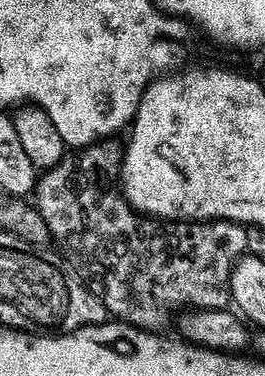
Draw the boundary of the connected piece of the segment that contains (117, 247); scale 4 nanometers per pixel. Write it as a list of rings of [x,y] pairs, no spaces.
[[[106,139],[96,145],[88,145],[72,157],[66,155],[62,158],[57,166],[42,172],[36,178],[35,188],[35,208],[37,214],[43,219],[43,223],[47,223],[47,231],[51,238],[52,244],[61,248],[63,256],[69,260],[68,268],[79,278],[81,284],[87,286],[97,298],[103,303],[106,314],[110,318],[124,321],[127,325],[133,325],[137,329],[146,331],[161,331],[165,324],[169,321],[169,312],[172,309],[184,310],[186,307],[192,307],[194,310],[202,309],[225,309],[230,304],[231,294],[229,291],[229,276],[233,274],[233,269],[237,266],[237,261],[246,252],[247,249],[247,233],[246,226],[235,223],[234,221],[194,221],[192,223],[162,223],[156,219],[150,219],[142,214],[136,213],[132,207],[121,196],[120,192],[115,188],[115,182],[118,180],[121,171],[121,155],[123,152],[120,144],[114,143],[112,140]]]

